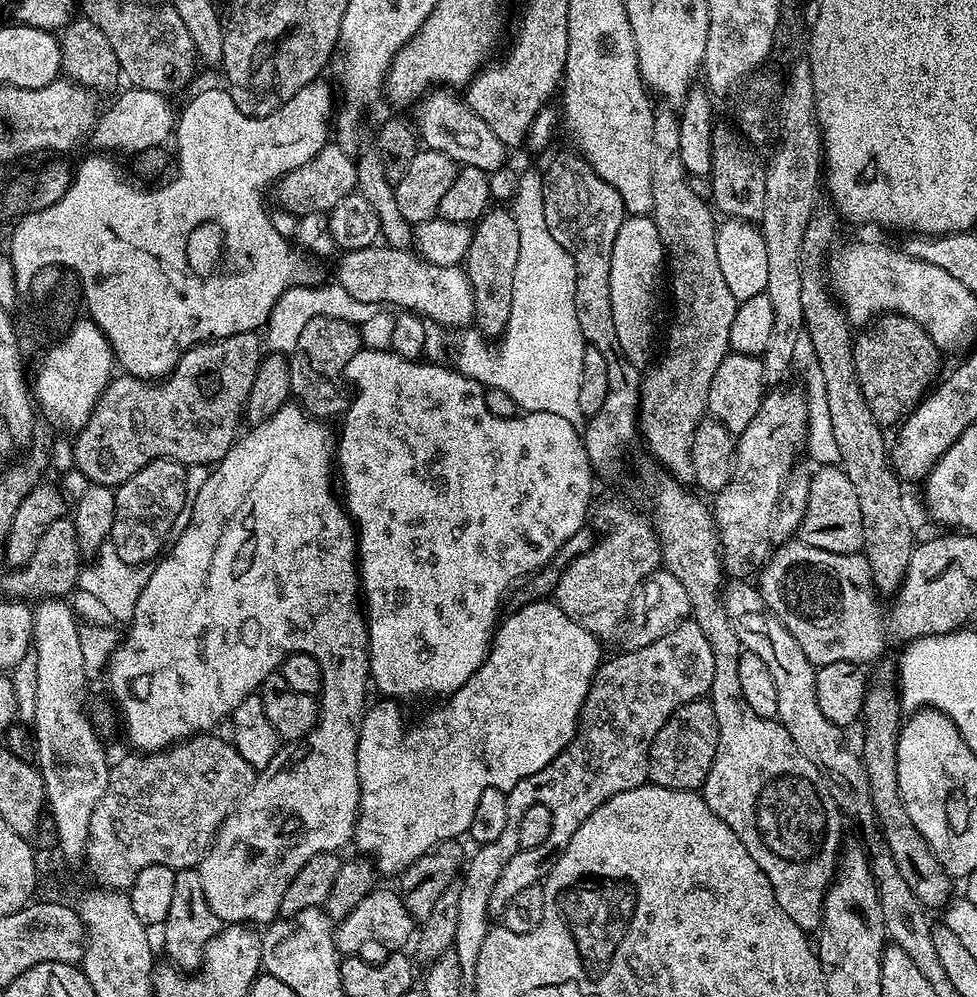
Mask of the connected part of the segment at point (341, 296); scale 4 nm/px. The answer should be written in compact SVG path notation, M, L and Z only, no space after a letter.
M330 282L330 285L322 288L308 288L309 286L293 286L287 292L283 292L278 298L278 302L274 306L274 310L270 314L266 325L266 333L268 332L268 340L266 336L266 344L268 344L273 353L290 354L294 350L294 346L298 342L298 334L302 334L302 326L306 322L310 322L311 318L325 316L326 318L338 318L342 322L350 322L351 324L360 326L361 343L370 349L382 349L387 351L393 340L393 322L394 318L391 313L379 314L382 312L381 305L367 304L366 302L358 302L358 298L350 298L350 294L346 294L346 290L342 290L340 284Z

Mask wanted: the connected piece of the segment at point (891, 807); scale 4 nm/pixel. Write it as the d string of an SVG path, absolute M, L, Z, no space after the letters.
M885 662L875 665L876 673L870 676L868 693L864 699L864 714L862 721L866 730L866 747L860 759L864 762L866 778L871 788L871 801L874 802L877 827L887 842L887 848L894 858L894 866L898 866L898 874L906 878L906 886L915 888L916 897L921 905L929 909L939 909L953 899L953 877L938 862L934 850L930 850L930 842L918 834L918 826L910 822L910 814L906 814L906 806L902 802L902 794L898 790L898 738L902 727L902 709L898 691L898 672Z

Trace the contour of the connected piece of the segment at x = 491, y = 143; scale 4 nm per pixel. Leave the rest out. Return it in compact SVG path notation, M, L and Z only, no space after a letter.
M444 86L421 96L414 108L415 131L425 149L446 154L457 165L495 174L503 166L504 159L510 156L509 149L502 142L498 142L498 138L494 138L490 131L490 126L486 126L486 122L482 122L482 118L478 118L478 114L470 111L467 103L456 96L459 95L455 91Z

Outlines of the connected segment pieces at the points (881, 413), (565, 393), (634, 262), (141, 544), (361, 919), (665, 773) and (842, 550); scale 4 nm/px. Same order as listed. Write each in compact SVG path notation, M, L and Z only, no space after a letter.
M885 314L861 332L864 333L861 336L859 333L852 341L858 386L862 386L862 394L876 421L882 426L895 425L903 421L937 383L941 375L941 349L936 347L930 334L914 322L914 318L897 314Z
M539 167L526 169L516 184L516 197L510 203L514 222L518 222L518 266L514 270L510 322L499 337L500 345L488 348L489 341L484 338L464 340L456 352L454 367L485 388L506 390L514 398L517 409L558 414L558 418L580 426L586 420L582 410L578 410L586 345L574 310L576 263L548 231L546 206L542 206L543 181L544 173Z
M651 215L628 216L614 238L614 254L610 254L610 306L614 310L614 330L618 334L618 343L626 358L634 367L641 370L649 367L652 356L652 343L656 340L656 291L660 288L660 275L665 275L666 257L658 226Z
M158 459L148 463L126 482L117 485L115 489L114 523L111 527L109 543L114 546L114 550L122 562L127 565L143 567L153 563L163 553L178 516L180 514L182 516L187 507L189 490L188 484L185 482L185 467L168 459Z
M377 887L354 910L345 920L339 921L334 928L336 951L349 956L357 956L371 964L380 964L387 956L401 951L404 943L411 941L414 936L414 921L406 910L404 899L399 891Z
M711 699L691 700L675 708L662 730L654 734L654 742L648 751L648 780L663 788L683 792L703 789L718 750L719 733L718 717L714 714Z
M820 466L815 469L810 482L810 502L806 506L806 516L802 518L798 540L818 550L847 556L863 549L862 510L858 507L858 494L854 494L854 485L850 478L846 478L843 467Z

